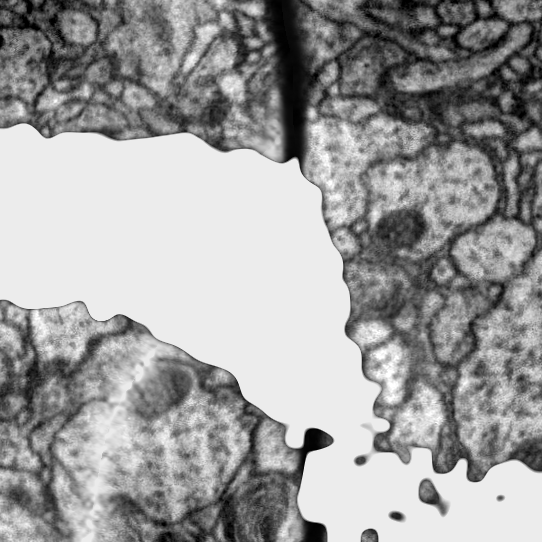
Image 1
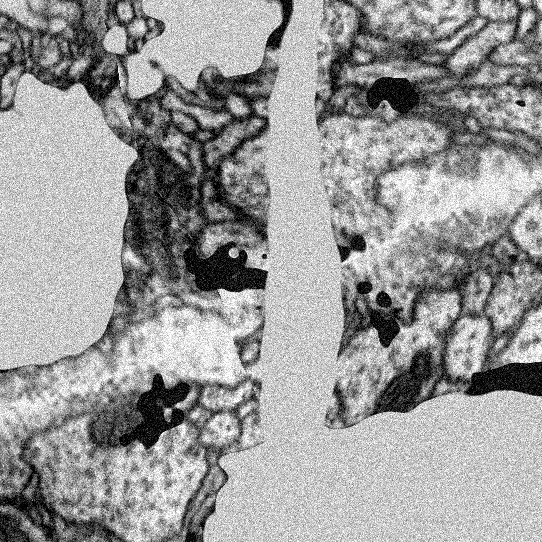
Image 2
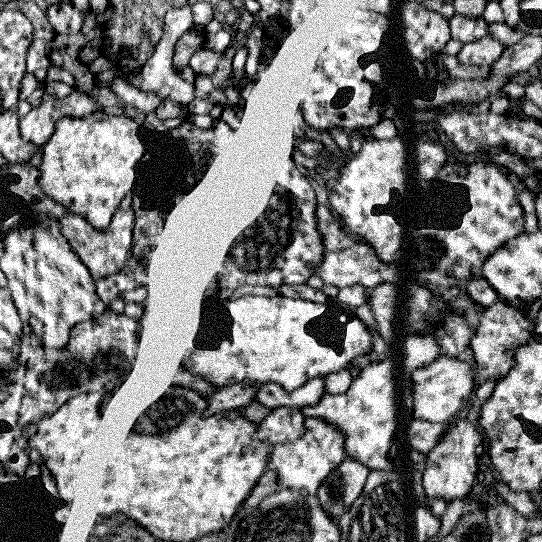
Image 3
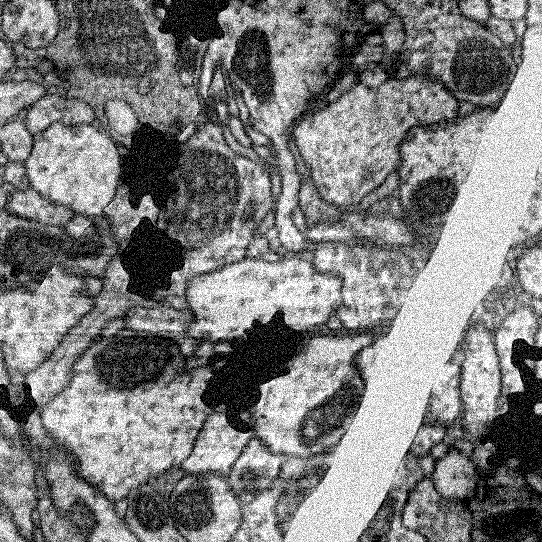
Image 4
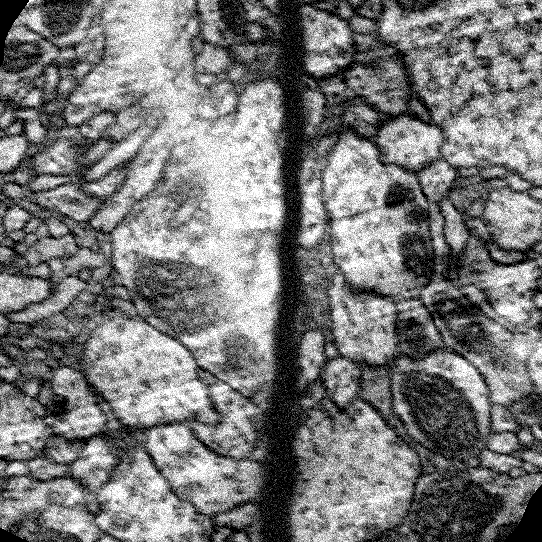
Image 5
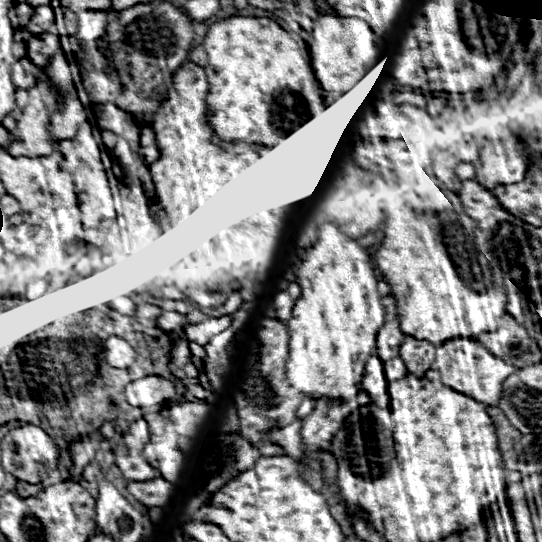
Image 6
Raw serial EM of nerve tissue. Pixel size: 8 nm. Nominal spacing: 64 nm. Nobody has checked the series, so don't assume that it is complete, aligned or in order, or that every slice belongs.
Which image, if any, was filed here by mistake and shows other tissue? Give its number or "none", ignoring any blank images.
none

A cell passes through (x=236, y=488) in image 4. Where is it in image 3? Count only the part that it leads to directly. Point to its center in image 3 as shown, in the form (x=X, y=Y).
(x=340, y=489)

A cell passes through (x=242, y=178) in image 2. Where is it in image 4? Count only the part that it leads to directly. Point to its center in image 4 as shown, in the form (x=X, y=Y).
(x=353, y=146)

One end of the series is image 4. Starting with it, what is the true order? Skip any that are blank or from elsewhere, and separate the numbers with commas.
4, 6, 1, 3, 2, 5

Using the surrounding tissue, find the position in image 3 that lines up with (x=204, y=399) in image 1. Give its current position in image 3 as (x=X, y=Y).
(x=214, y=420)

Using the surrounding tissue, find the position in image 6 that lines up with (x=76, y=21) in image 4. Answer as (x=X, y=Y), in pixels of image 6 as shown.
(x=34, y=406)

